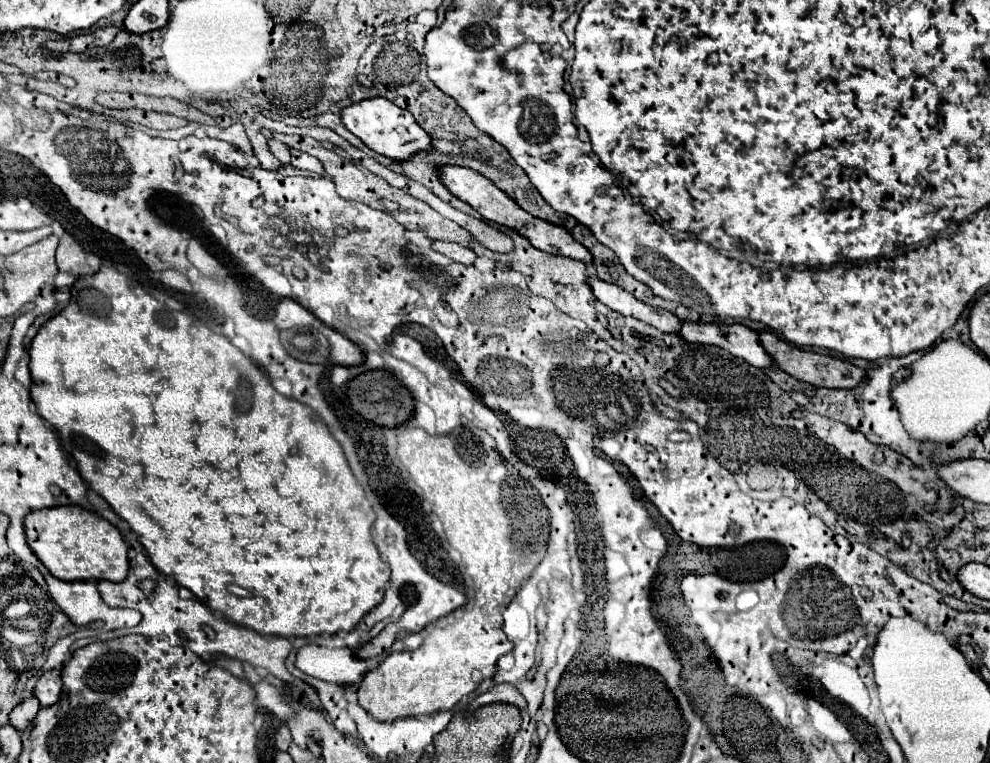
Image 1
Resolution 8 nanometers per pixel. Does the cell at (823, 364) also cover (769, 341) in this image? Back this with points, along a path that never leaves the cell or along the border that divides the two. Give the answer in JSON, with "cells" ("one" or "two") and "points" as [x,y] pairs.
{"cells":"one","points":[[795,356]]}

